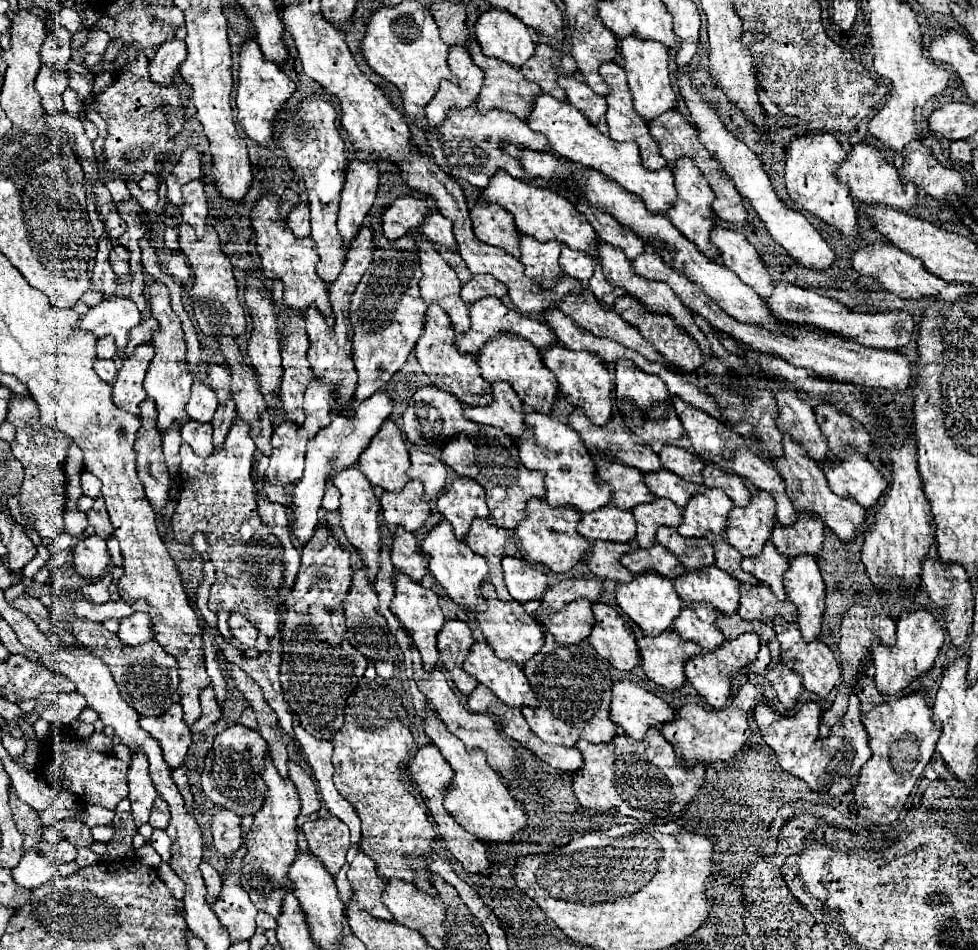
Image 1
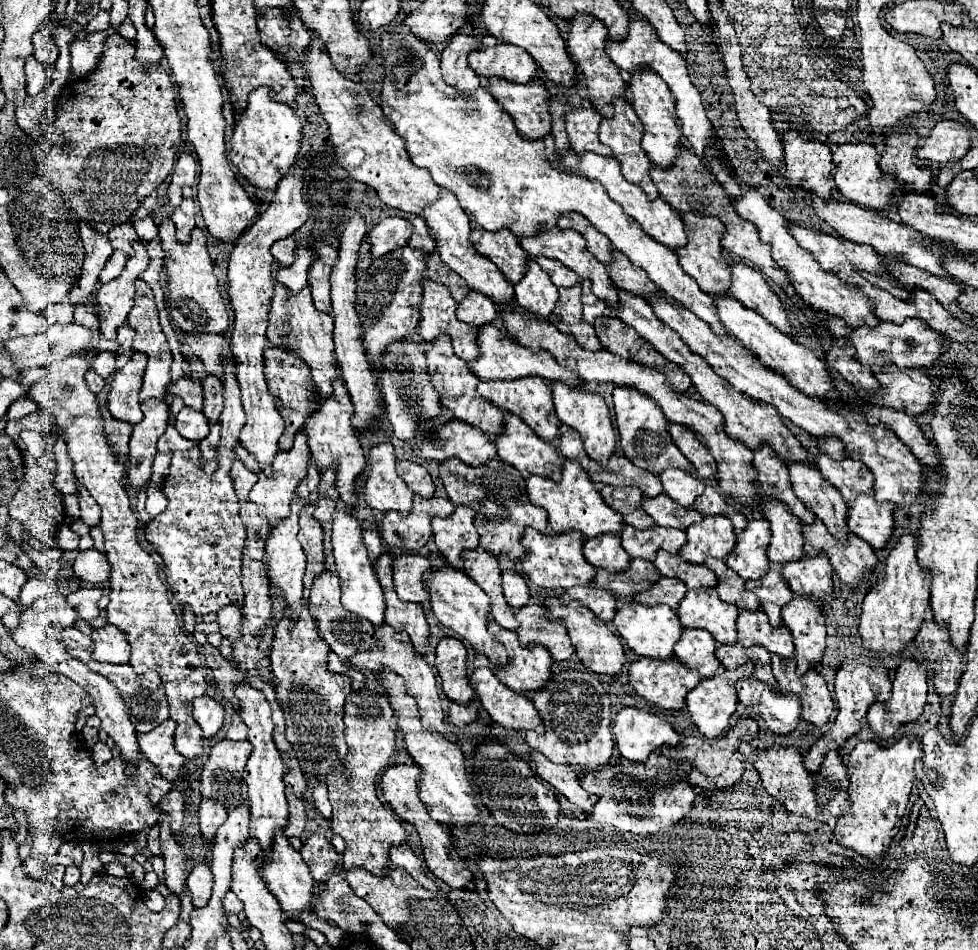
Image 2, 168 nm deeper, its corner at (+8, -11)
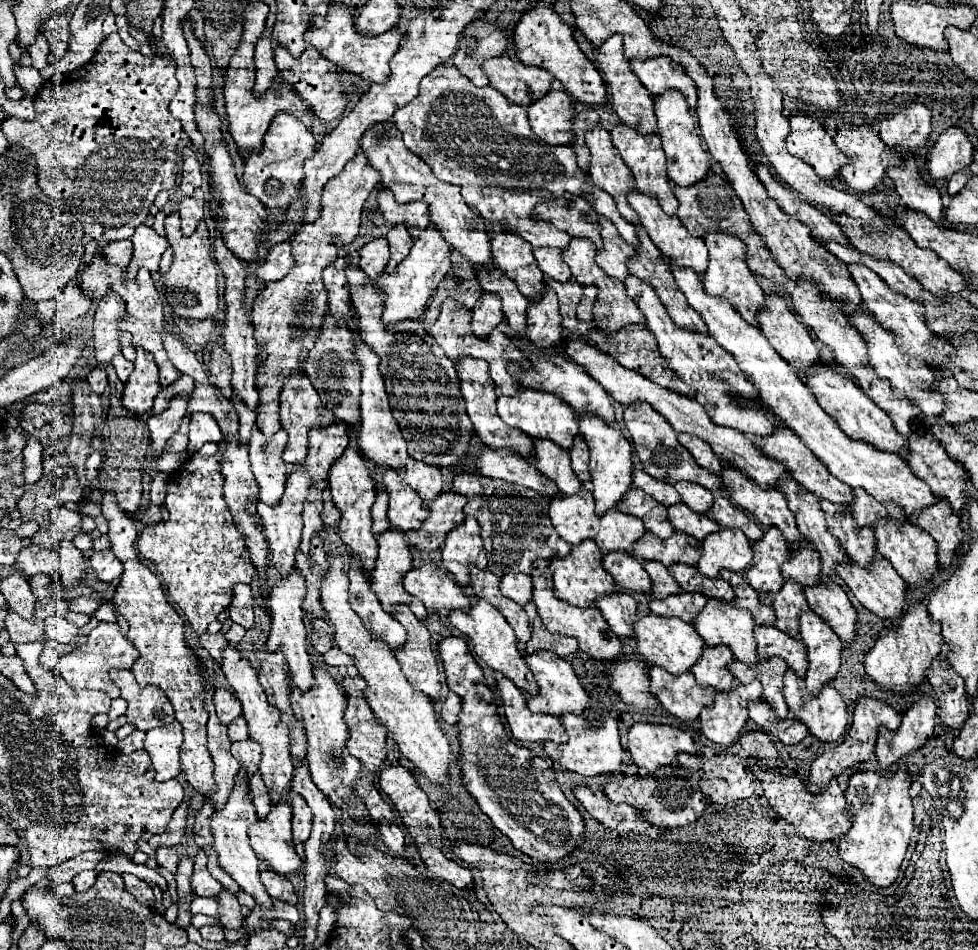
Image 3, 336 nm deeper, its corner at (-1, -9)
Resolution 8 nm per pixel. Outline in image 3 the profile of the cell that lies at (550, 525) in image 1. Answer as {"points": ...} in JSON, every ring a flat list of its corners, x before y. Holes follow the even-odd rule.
{"points":[[591,539,575,545,565,559,553,559,549,569,551,569,551,581,553,581,555,595,577,607,593,607,601,595,615,593,617,585,613,577,603,569,601,559,603,559,603,553,597,549,597,545]]}

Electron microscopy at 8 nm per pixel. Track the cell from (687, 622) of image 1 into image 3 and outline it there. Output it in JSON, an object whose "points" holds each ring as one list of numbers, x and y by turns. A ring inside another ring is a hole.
{"points":[[705,647,703,657,697,665,693,665,691,673,695,675,697,683,701,683,701,687,713,687,715,691,731,691,737,681,727,669,729,661,733,661,733,653,729,651,729,647]]}

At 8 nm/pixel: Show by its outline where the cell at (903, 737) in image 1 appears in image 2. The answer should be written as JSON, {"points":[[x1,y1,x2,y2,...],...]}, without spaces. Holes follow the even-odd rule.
{"points":[[858,741,848,757,848,773,850,787,848,795,852,799,850,813,838,817,834,833,840,845,846,845,870,861,878,863,884,851,888,849,894,829,898,829,902,809,906,809,908,801,900,801,902,797,910,797,912,785,916,781,914,763,924,755,924,749,918,741,892,741,886,745,874,741]]}

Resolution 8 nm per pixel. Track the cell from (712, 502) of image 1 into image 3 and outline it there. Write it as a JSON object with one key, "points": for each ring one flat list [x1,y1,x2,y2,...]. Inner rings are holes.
{"points":[[721,529,719,533,711,533,703,541,703,557,697,565,697,569,699,569,701,575,711,577,711,579,719,577,721,569,727,569,727,571,733,571,733,573,743,573,749,567,751,557,753,557,751,543,749,543,749,539,745,539,743,531,739,531,739,529]]}

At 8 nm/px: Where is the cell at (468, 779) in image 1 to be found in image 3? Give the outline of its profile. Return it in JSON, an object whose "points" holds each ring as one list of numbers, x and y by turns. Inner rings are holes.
{"points":[[329,553,327,555,329,569,323,575,323,585,321,585,321,607,327,613,327,621,333,625,335,633,335,645,349,657,353,657,355,667,359,675,367,681,367,687,363,691,369,707,373,709,373,715,381,725,387,727,387,733,391,739,399,745,401,753,409,757,415,767,433,783,445,783,447,781,447,769,449,769,449,757,451,757,451,747,443,731,439,729,439,719,433,709,433,703,427,695,421,695,421,691,413,689,409,681,405,679,399,661,395,659,393,651,385,647,385,643,377,641,371,637,371,633,363,627,359,615,351,611,349,605,349,579,347,579,347,561,341,559,339,553]]}

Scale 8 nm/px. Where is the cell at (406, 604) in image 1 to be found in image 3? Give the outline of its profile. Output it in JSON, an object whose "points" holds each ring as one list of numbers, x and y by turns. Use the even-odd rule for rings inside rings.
{"points":[[389,527,377,537,379,543,379,559,373,571,373,593,381,599,381,605,385,611,389,611,393,605,409,605,418,619,427,617,427,610,423,603,399,587,401,575,405,571,413,569,413,555,409,549,405,533,397,527]]}

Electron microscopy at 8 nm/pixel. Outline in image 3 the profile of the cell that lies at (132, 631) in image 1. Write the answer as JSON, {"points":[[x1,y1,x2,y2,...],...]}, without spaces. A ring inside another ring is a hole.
{"points":[[101,621,87,637,87,643,71,651,61,659,59,673,73,689,99,689,107,693,111,699,119,697,119,689,111,683,109,671,111,669,131,669,137,659,137,651,133,651,131,641,121,633,117,623,105,623]]}

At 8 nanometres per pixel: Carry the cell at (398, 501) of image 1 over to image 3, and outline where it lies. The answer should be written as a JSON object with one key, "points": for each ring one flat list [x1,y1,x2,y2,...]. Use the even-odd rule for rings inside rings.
{"points":[[447,491,434,500,425,501,424,506,430,511,431,517,423,523,419,531,409,531,405,533,405,537,417,551,433,551,443,545,449,531,465,521,465,497]]}

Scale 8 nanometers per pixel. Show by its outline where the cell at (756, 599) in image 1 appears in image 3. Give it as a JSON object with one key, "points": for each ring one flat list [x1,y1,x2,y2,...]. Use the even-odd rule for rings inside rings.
{"points":[[755,627,755,639,757,639,757,655,761,661,771,657,781,657,789,663,789,667,805,677,807,671,807,659,805,659,805,647,799,639,789,637,787,633,779,631,777,627]]}

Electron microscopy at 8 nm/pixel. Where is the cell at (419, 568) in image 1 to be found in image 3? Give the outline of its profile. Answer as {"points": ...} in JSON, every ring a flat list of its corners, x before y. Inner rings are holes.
{"points":[[437,565,411,569,403,577,403,585,409,595,423,601,427,611,467,611,471,607,471,599,455,585,453,577]]}

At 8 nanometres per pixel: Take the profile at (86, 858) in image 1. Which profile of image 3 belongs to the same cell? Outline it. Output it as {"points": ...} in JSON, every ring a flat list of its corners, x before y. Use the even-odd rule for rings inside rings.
{"points":[[83,871,83,873,79,873,79,875,73,879,75,891,79,891,79,893,87,891,87,889,91,887,91,883,95,881,95,877,97,877,97,871]]}

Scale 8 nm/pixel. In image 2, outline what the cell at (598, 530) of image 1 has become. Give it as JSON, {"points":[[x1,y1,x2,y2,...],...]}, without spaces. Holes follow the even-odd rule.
{"points":[[612,533,586,539,582,545,582,553,588,559,588,563,592,563,594,567,604,567,610,573,628,569,628,563,630,563,630,557,622,547,620,537]]}

